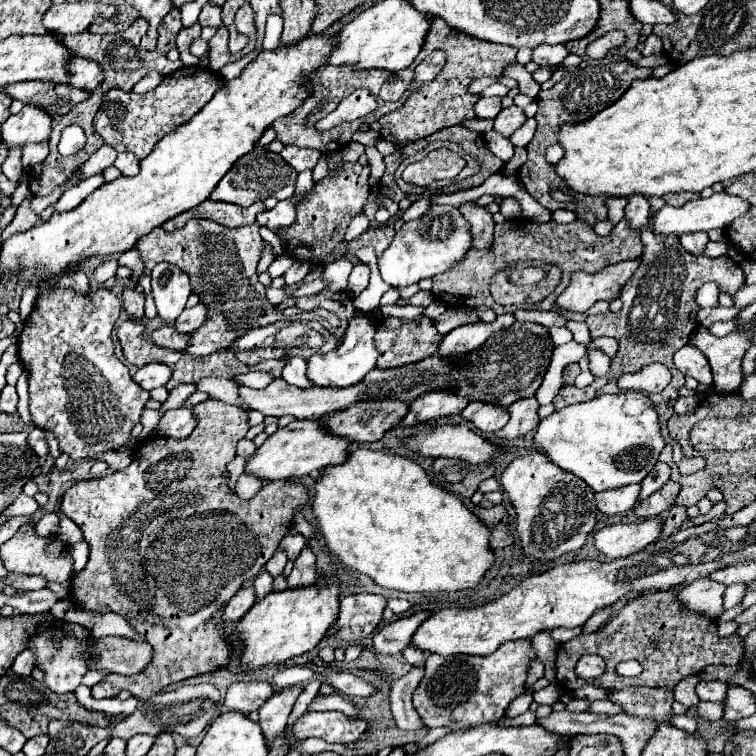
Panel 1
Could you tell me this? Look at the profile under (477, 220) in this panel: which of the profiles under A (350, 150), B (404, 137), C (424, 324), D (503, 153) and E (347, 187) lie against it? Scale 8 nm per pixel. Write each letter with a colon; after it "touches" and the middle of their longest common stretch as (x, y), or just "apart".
A: apart
B: apart
C: apart
D: apart
E: apart

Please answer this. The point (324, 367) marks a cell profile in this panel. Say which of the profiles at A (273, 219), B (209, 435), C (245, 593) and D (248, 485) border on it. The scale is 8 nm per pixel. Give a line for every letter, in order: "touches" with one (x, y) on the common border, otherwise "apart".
A: apart
B: apart
C: apart
D: apart

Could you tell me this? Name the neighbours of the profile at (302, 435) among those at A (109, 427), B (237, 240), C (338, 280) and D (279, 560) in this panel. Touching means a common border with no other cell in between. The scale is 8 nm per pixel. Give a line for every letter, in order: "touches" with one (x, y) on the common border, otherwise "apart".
A: apart
B: apart
C: apart
D: apart

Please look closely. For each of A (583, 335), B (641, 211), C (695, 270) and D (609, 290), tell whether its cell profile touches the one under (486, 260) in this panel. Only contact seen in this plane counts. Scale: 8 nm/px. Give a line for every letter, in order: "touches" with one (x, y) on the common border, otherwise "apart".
A: touches (576, 320)
B: touches (630, 226)
C: touches (595, 314)
D: touches (590, 274)

